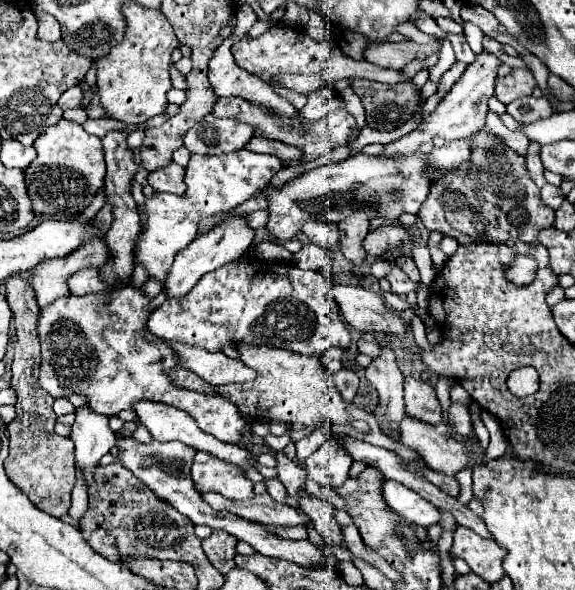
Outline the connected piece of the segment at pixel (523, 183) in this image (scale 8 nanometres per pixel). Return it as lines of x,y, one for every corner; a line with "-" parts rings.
479,130
479,134
471,138
471,160
467,160
465,164
461,164
451,172
445,172
441,178
431,182
429,196
421,204
417,216
421,218
427,230
439,230
441,234
455,236
459,242
463,242
465,238
481,238
481,236
495,242
503,242
509,238
535,242
539,230
551,228
555,220
555,212
541,202
539,188
529,178
529,172
525,168
525,158
487,130

